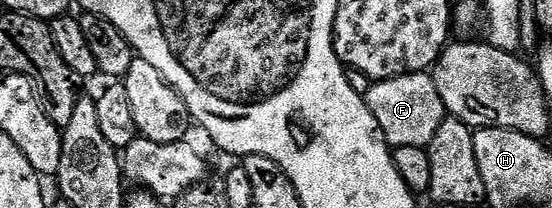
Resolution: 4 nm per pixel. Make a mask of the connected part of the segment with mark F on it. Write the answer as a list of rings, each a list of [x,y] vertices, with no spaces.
[[[418,72],[416,74],[400,74],[398,78],[383,78],[372,83],[368,91],[364,91],[365,103],[369,106],[371,116],[375,116],[377,126],[383,132],[385,143],[391,148],[428,148],[435,132],[439,132],[439,124],[447,116],[443,100],[439,96],[439,88],[435,88],[433,75],[429,72]]]

